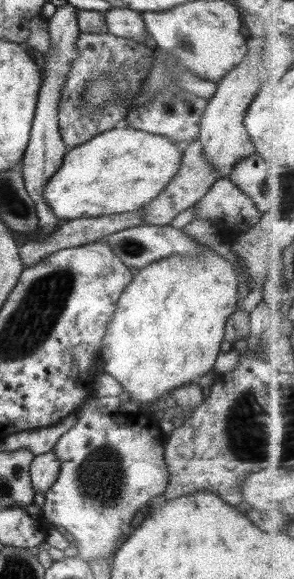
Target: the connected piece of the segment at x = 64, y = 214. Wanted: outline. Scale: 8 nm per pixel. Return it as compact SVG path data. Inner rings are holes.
M121 125L90 138L82 145L68 148L62 166L54 173L54 177L50 177L48 185L44 187L42 197L46 199L48 207L52 207L52 213L58 219L98 217L142 210L148 202L154 200L154 197L166 189L166 185L170 184L170 178L178 172L182 148L174 141L170 141L168 137L137 131Z

